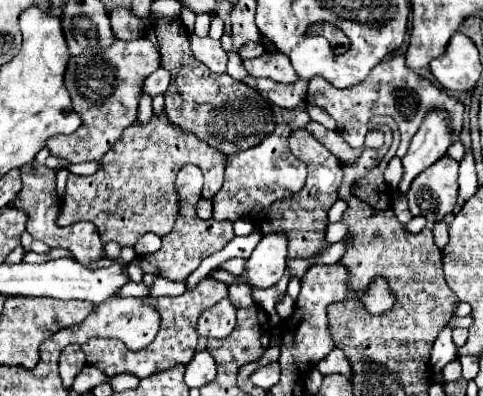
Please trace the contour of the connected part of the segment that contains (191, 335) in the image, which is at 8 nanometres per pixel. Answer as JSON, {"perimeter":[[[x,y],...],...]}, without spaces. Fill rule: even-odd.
{"perimeter":[[[202,279],[194,289],[186,291],[178,297],[142,297],[142,301],[152,303],[160,311],[162,325],[160,325],[156,339],[140,351],[130,351],[122,345],[122,341],[116,341],[116,339],[92,339],[92,341],[82,345],[86,359],[90,365],[98,367],[108,377],[118,375],[118,373],[132,373],[138,379],[144,379],[144,377],[154,375],[158,371],[170,369],[172,365],[188,365],[192,361],[192,357],[196,353],[196,345],[198,345],[196,321],[198,321],[200,313],[208,307],[216,305],[224,297],[228,297],[228,287],[220,281],[214,281],[214,279]],[[96,343],[98,343],[98,347],[96,347]],[[96,351],[98,351],[98,355],[96,355]]]}

